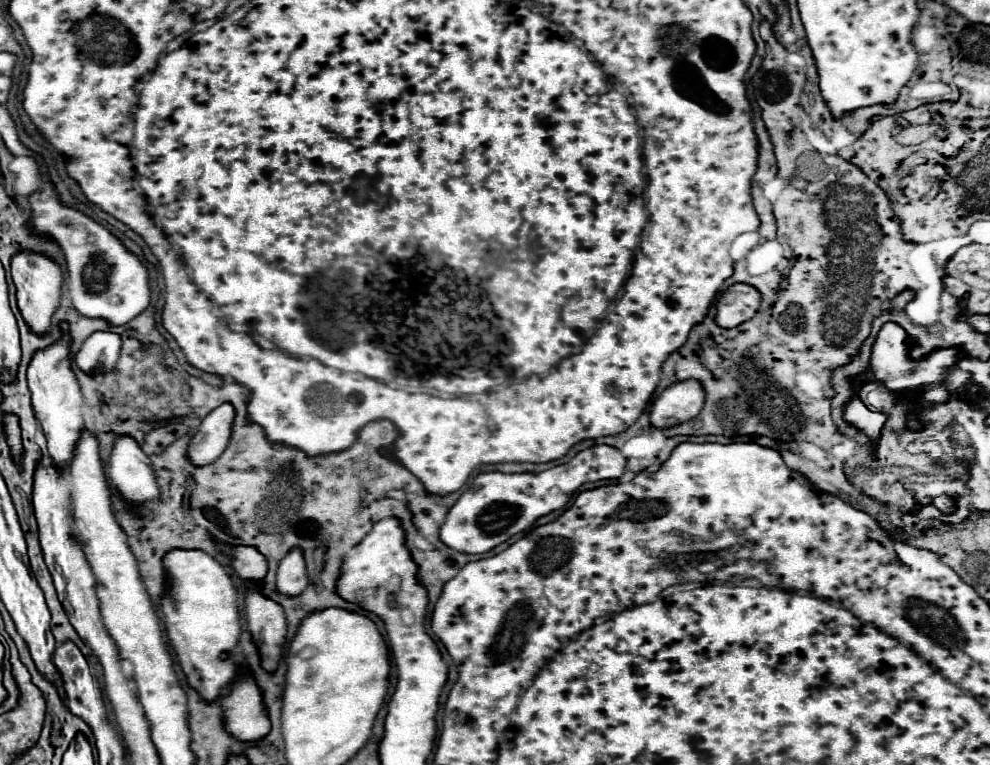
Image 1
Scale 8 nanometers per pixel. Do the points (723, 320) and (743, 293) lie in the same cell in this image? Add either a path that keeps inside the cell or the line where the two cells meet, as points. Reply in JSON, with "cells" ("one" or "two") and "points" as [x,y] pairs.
{"cells":"one","points":[[735,308]]}

